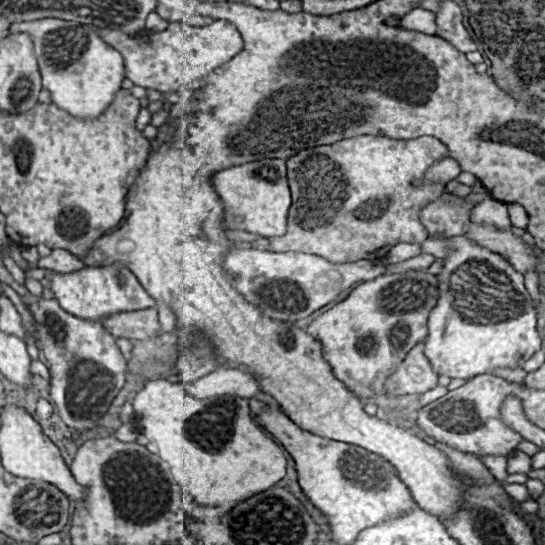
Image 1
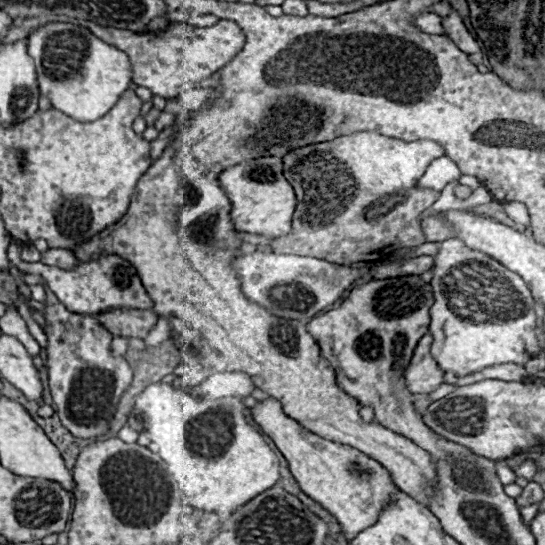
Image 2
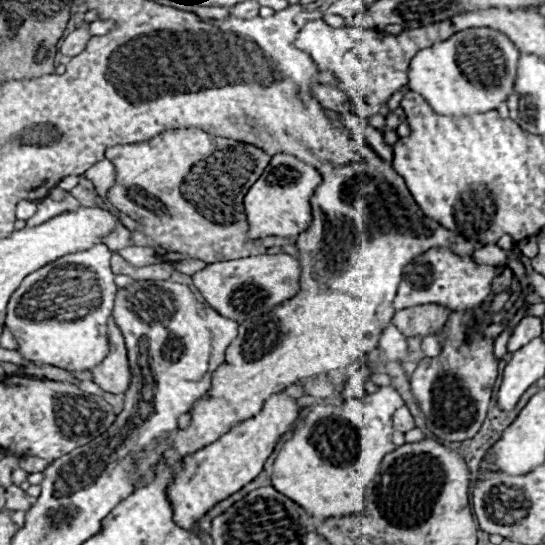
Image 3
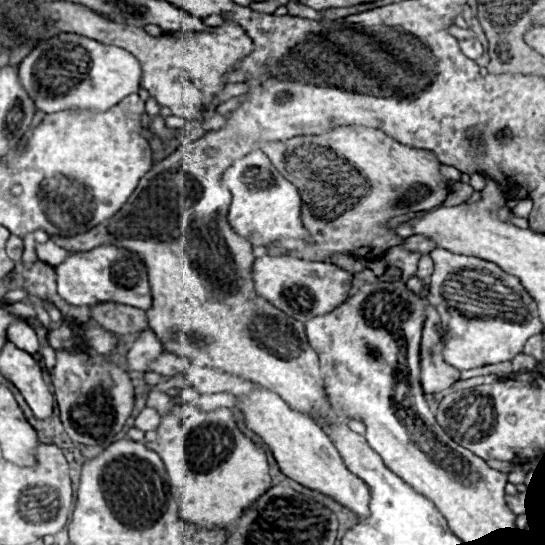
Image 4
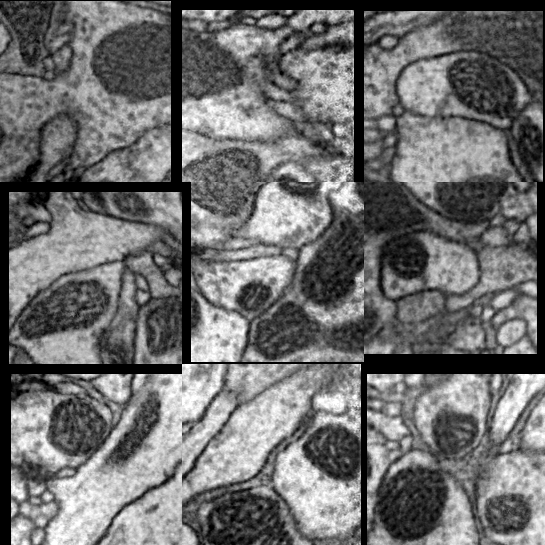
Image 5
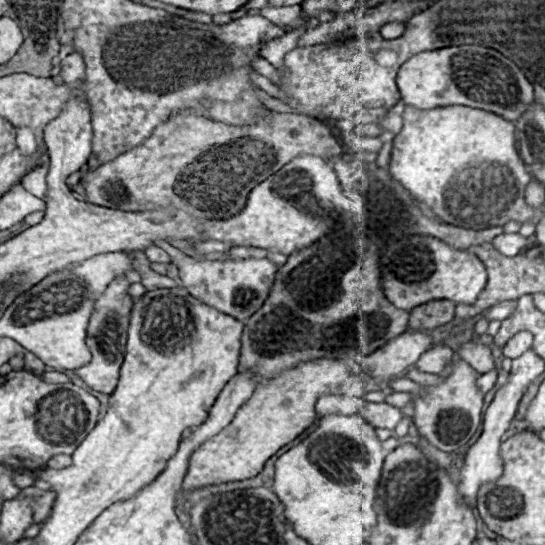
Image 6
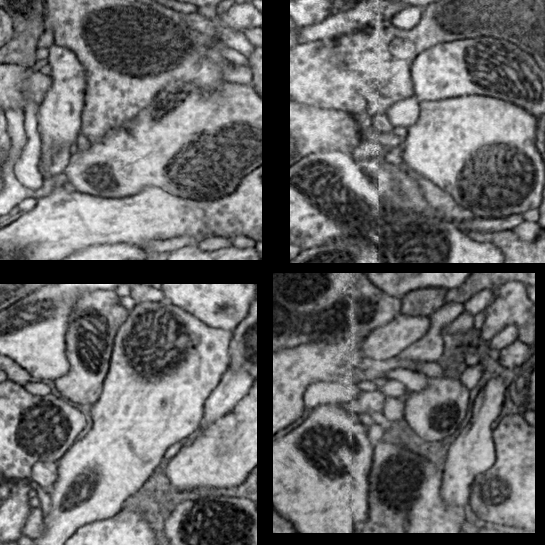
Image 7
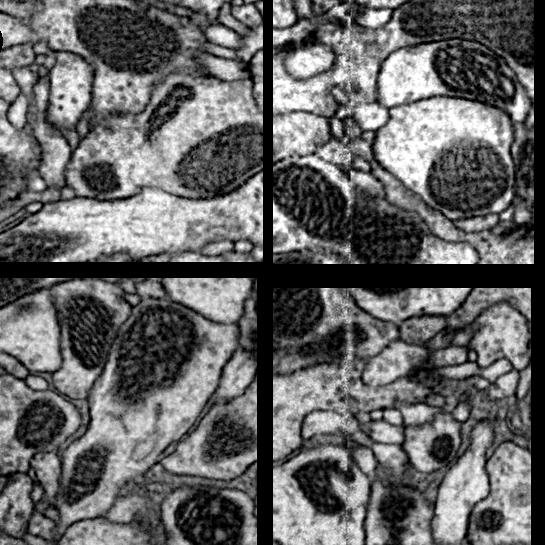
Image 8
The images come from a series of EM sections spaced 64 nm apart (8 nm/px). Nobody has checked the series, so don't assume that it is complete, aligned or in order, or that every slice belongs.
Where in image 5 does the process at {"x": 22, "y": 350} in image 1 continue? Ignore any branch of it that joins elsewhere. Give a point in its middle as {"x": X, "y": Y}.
{"x": 529, "y": 380}

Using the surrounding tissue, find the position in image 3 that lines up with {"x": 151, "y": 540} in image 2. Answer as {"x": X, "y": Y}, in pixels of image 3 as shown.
{"x": 393, "y": 540}

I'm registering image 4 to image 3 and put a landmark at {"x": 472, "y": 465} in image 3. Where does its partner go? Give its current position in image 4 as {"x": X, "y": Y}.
{"x": 72, "y": 465}

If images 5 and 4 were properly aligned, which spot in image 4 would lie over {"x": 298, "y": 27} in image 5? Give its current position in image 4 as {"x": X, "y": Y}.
{"x": 237, "y": 17}

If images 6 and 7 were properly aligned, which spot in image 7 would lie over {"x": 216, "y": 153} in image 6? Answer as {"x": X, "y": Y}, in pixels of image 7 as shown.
{"x": 205, "y": 140}

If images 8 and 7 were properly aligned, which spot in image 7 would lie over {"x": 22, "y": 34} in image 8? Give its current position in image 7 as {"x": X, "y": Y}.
{"x": 21, "y": 32}

